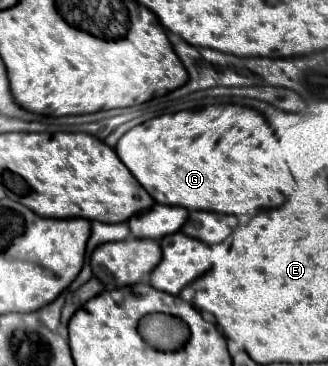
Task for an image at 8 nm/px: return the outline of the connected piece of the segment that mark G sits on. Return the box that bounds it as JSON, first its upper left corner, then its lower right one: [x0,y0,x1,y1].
[115,104,293,216]

